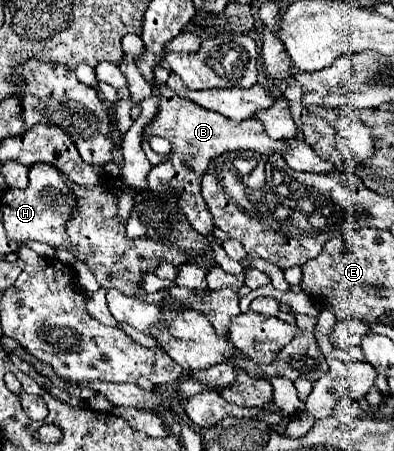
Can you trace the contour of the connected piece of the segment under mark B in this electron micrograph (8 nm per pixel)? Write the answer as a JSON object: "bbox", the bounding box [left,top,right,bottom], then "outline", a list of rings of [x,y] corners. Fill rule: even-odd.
{"bbox":[143,85,285,273],"outline":[[[157,85],[157,95],[159,95],[159,109],[155,113],[155,117],[143,127],[143,139],[149,139],[153,135],[165,137],[171,143],[171,157],[165,159],[163,163],[159,163],[157,167],[153,167],[147,175],[147,185],[151,191],[155,193],[171,193],[177,197],[181,211],[187,215],[191,227],[205,235],[213,247],[215,253],[215,263],[227,271],[227,273],[241,273],[243,265],[239,261],[233,261],[231,257],[227,257],[225,249],[215,243],[213,237],[213,217],[209,213],[209,207],[201,195],[201,177],[207,171],[207,165],[211,159],[219,157],[221,153],[227,151],[237,151],[237,149],[245,149],[245,151],[257,151],[261,155],[269,155],[269,153],[283,153],[285,149],[285,141],[273,141],[259,119],[245,119],[245,121],[229,121],[227,117],[209,111],[201,105],[195,105],[189,99],[181,99],[177,93],[173,93],[171,89],[167,89],[165,85]]]}

